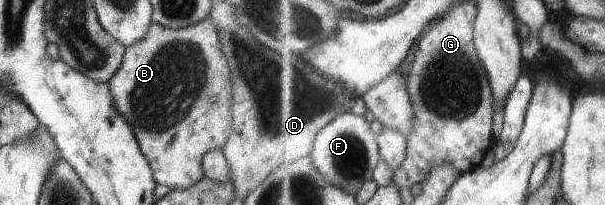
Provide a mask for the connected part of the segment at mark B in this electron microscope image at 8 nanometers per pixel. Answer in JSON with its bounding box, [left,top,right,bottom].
[107,17,232,189]

